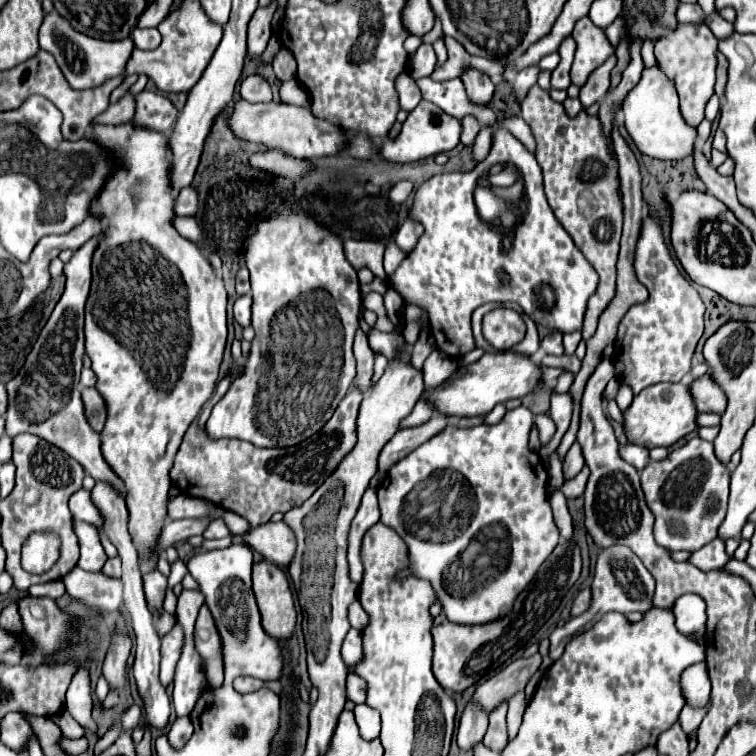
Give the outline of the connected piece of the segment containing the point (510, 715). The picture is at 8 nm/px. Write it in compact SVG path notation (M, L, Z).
M517 692L515 696L509 698L509 710L507 710L507 734L509 734L509 740L513 740L517 736L525 706L527 706L525 692Z

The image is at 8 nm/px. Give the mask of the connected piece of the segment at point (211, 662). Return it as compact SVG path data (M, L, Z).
M201 606L197 624L195 624L195 648L203 656L207 666L207 678L211 682L223 684L223 654L221 654L221 636L217 632L215 620L207 608Z

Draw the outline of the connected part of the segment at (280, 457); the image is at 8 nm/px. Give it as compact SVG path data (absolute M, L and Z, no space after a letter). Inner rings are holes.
M351 386L339 402L333 418L323 430L291 448L259 450L241 440L211 440L205 430L191 424L171 468L171 480L187 496L203 498L223 510L243 516L251 526L259 526L275 512L289 512L301 506L329 478L357 442L357 412L363 394Z

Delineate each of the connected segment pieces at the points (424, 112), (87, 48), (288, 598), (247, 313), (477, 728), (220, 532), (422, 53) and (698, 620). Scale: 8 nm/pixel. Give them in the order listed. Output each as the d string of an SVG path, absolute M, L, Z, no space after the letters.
M421 100L403 122L401 134L393 142L385 138L385 142L381 144L381 158L389 162L413 162L427 156L435 156L439 152L449 152L459 144L459 134L461 120L455 120L453 116L447 116L441 108L435 108L435 104Z
M55 10L45 14L45 18L43 18L43 24L39 28L39 46L41 46L41 50L47 50L53 54L53 58L57 60L67 82L75 90L95 88L95 86L103 84L103 80L123 74L127 56L131 56L131 52L135 48L131 38L99 40L99 38L91 38L87 34L81 34L81 32L73 30L71 24L63 16L59 16Z
M263 560L253 566L253 592L263 630L275 640L289 640L295 630L295 604L285 572Z
M243 294L235 300L233 312L235 312L235 320L245 328L251 324L251 294Z
M469 702L459 718L459 728L457 728L459 748L471 750L477 742L483 740L485 730L487 730L487 712L477 702Z
M221 518L213 520L207 526L207 530L203 532L203 538L207 538L207 540L211 540L211 538L225 538L225 536L229 536L229 530L227 530L227 526L225 526L225 522Z
M419 46L411 56L409 56L409 74L417 80L423 76L431 76L435 70L437 56L433 46Z
M683 594L673 604L675 626L681 634L697 634L705 636L705 602L697 594Z

